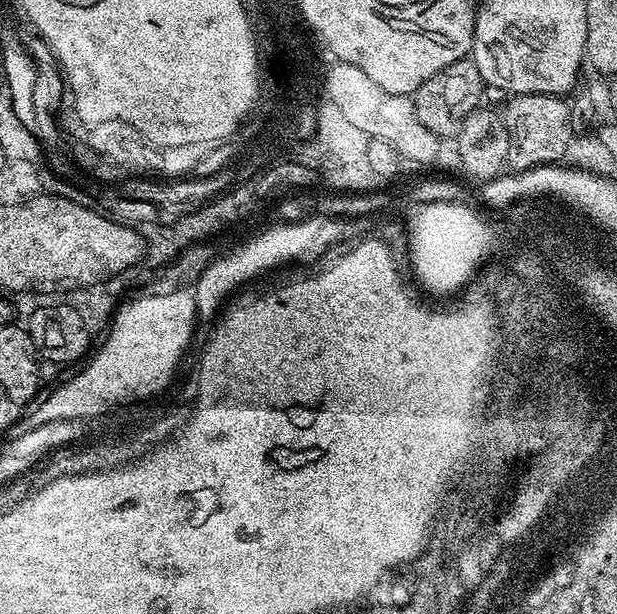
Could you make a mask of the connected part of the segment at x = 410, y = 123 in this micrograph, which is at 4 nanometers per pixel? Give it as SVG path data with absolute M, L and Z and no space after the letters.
M358 66L352 68L337 68L331 74L331 94L336 98L335 105L341 112L341 118L358 126L373 140L390 142L400 151L405 161L413 160L416 164L428 164L437 159L442 151L442 144L438 137L422 122L418 122L418 114L412 105L411 96L390 94L378 86L378 82L366 78Z

